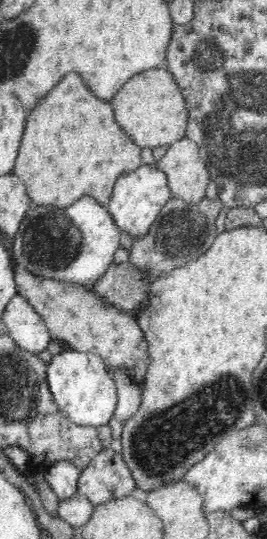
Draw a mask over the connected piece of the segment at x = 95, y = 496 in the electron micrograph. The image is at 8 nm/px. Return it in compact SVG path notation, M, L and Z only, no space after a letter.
M102 449L81 468L77 493L95 507L111 499L129 497L139 489L122 453Z

